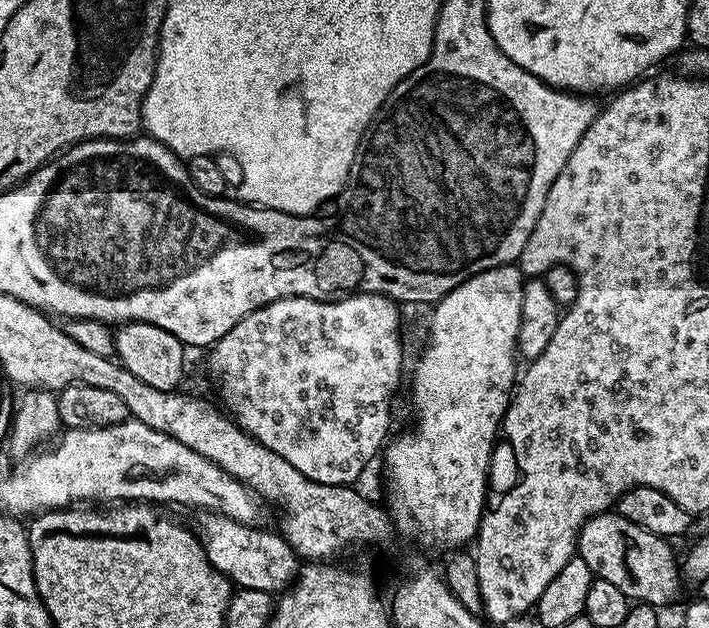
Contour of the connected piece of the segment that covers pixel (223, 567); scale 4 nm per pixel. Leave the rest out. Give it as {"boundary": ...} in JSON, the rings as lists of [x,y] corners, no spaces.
{"boundary":[[[204,510],[194,523],[202,546],[206,550],[206,558],[214,565],[222,575],[227,576],[236,588],[249,588],[250,590],[266,590],[273,594],[280,594],[291,585],[298,575],[298,557],[296,551],[290,547],[283,536],[275,531],[267,532],[264,526],[239,524],[234,518],[226,518],[220,512]]]}

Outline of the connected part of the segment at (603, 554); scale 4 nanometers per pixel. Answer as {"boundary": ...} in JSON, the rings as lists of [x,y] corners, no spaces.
{"boundary":[[[609,510],[591,516],[581,526],[580,536],[576,539],[576,551],[586,566],[590,566],[595,579],[618,586],[618,590],[622,590],[629,601],[661,606],[675,598],[682,581],[678,556],[672,553],[668,544],[671,543],[665,537],[650,534],[650,530],[642,530],[642,526],[634,526],[634,522],[626,522],[619,512]]]}

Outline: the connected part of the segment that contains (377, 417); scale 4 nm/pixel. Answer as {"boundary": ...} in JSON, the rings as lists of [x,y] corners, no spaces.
{"boundary":[[[354,292],[338,300],[278,298],[246,314],[230,334],[211,345],[208,368],[221,394],[232,399],[230,412],[236,423],[262,446],[282,454],[294,470],[302,470],[314,482],[352,486],[389,439],[392,395],[404,372],[400,311],[397,301],[377,292]]]}

